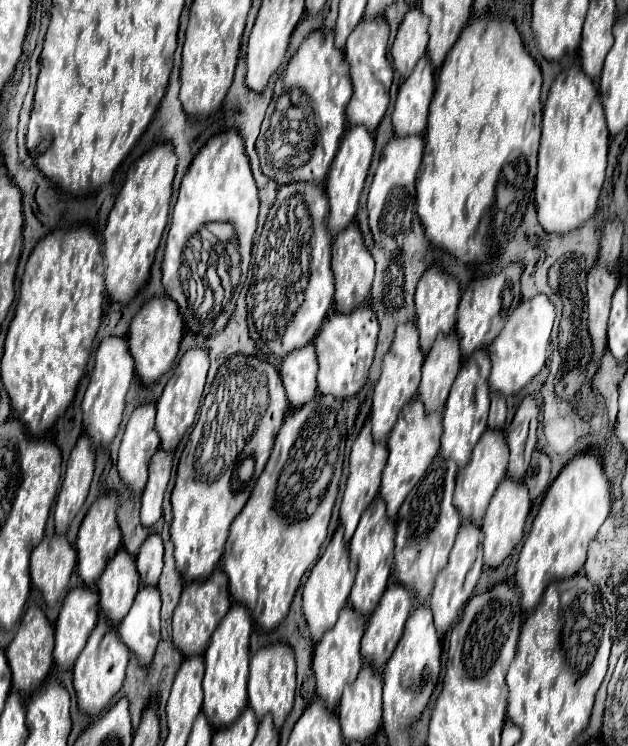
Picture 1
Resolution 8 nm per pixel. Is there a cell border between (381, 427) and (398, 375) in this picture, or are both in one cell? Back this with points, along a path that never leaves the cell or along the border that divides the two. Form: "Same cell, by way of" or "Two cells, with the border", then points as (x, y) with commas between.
Same cell, by way of (389, 401)

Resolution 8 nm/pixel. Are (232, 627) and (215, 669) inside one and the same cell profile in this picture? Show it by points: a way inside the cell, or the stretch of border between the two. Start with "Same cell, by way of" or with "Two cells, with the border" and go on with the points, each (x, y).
Same cell, by way of (217, 669)

